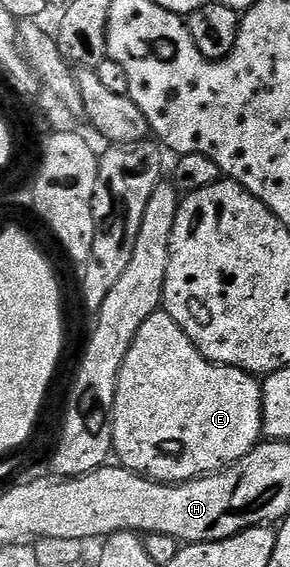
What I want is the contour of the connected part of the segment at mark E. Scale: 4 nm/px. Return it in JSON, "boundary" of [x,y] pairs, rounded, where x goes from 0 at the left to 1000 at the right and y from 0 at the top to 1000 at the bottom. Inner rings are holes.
{"boundary":[[[548,543],[497,571],[483,571],[483,586],[469,586],[469,600],[455,600],[455,614],[441,614],[441,628],[428,628],[428,642],[414,649],[414,663],[400,677],[400,713],[393,714],[393,746],[386,748],[386,769],[393,771],[393,801],[403,813],[493,843],[524,843],[534,850],[659,850],[666,843],[700,843],[710,836],[745,836],[755,829],[807,820],[869,790],[907,778],[903,762],[903,677],[879,661],[810,646],[755,646],[748,638],[721,638],[707,628],[634,593],[634,578],[593,564],[569,547]]]}

